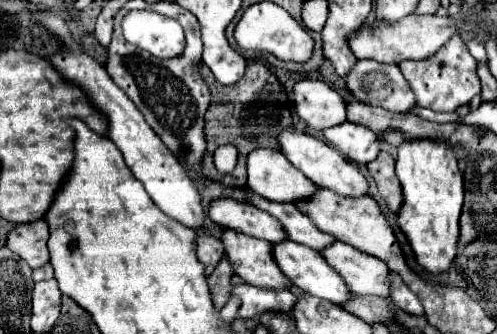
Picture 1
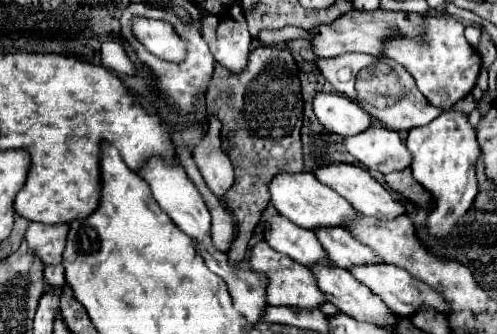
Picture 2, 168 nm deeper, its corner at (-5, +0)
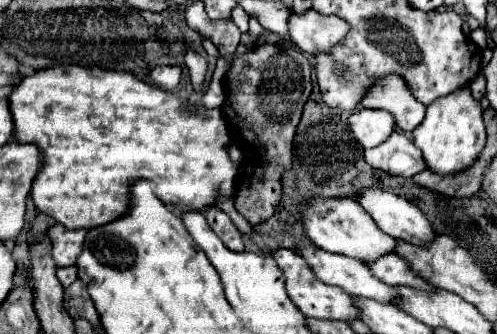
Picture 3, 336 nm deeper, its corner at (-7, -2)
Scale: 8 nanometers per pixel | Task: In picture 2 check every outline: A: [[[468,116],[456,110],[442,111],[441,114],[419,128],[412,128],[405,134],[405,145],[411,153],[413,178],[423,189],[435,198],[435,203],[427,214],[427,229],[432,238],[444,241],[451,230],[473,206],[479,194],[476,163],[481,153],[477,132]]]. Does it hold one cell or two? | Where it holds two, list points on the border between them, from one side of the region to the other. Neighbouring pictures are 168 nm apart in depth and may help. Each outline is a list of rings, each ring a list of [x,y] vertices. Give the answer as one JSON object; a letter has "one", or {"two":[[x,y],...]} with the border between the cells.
{"A":"one"}

